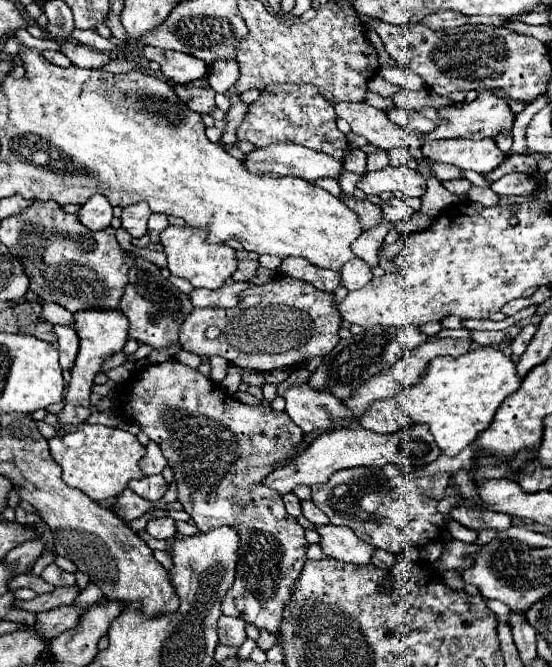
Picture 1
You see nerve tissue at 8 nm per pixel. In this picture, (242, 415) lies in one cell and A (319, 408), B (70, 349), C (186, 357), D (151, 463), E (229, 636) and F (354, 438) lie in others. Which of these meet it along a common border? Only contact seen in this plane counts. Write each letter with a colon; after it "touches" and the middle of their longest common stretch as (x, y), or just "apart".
A: touches (293, 421)
B: apart
C: touches (184, 364)
D: touches (161, 451)
E: touches (235, 616)
F: touches (271, 487)

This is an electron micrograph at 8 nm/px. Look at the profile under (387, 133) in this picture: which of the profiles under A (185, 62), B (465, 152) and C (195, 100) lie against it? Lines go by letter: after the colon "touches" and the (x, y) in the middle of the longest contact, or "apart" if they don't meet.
A: apart
B: touches (422, 152)
C: apart

